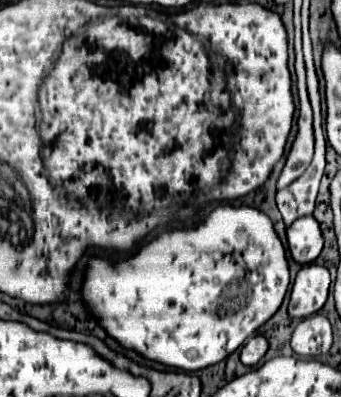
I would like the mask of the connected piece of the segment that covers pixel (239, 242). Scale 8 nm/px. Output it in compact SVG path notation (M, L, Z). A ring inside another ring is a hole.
M220 204L198 228L164 232L150 244L142 246L126 262L108 266L102 258L92 256L82 294L92 314L124 348L132 348L166 366L194 372L224 360L268 318L272 318L280 308L288 286L288 260L272 220L256 208Z

